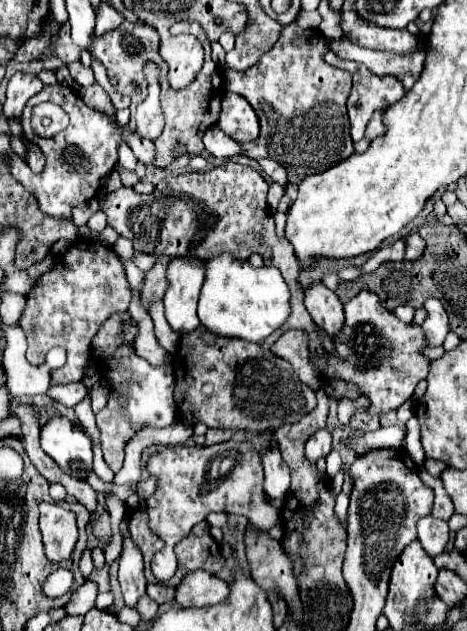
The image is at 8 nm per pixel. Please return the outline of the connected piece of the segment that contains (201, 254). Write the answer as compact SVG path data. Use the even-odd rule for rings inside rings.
M232 160L222 162L218 168L206 170L206 172L186 172L174 178L162 180L152 194L138 194L134 188L118 188L110 192L104 202L100 204L100 210L108 216L108 226L112 226L120 236L128 238L134 242L134 248L144 254L154 254L154 256L168 256L168 258L214 258L216 254L228 252L234 254L240 260L248 260L250 254L260 254L264 258L264 264L274 266L282 272L288 288L290 288L290 304L292 304L292 314L288 316L286 324L282 326L284 330L296 328L304 330L310 338L310 358L326 358L326 348L322 346L322 340L318 338L316 324L312 322L308 310L304 308L304 290L300 286L300 266L294 256L292 244L288 240L276 238L274 232L274 218L266 202L266 192L268 184L266 180L252 168L244 164L236 164Z

